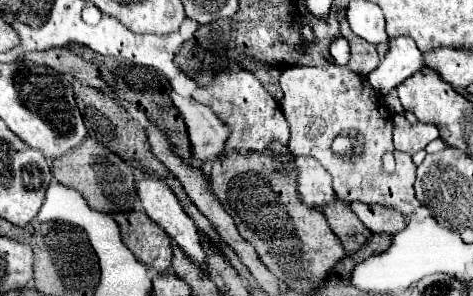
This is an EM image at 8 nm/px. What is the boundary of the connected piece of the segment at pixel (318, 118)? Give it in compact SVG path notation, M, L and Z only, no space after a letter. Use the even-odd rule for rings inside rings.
M330 65L326 69L316 67L284 67L280 75L282 87L282 113L290 125L290 149L296 155L316 157L324 169L332 175L334 193L346 203L378 203L390 205L404 215L410 215L420 207L414 195L416 165L412 155L396 151L392 143L392 115L386 109L386 101L380 91L376 91L366 77L350 71L342 65ZM342 133L364 135L364 151L358 161L344 161L332 153L330 143ZM392 153L396 159L396 169L386 173L382 167L382 157Z

